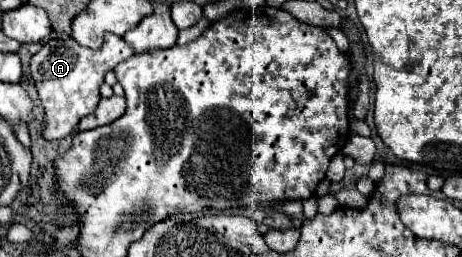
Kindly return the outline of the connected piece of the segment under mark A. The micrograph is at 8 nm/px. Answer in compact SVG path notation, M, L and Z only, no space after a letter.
M106 35L106 41L98 51L80 47L70 37L54 37L46 45L42 45L42 49L30 61L30 73L40 103L44 107L42 137L48 141L68 137L72 129L76 129L78 121L96 109L100 101L100 85L104 83L106 71L114 69L120 61L128 59L130 55L130 45L126 45L126 41L118 35Z

